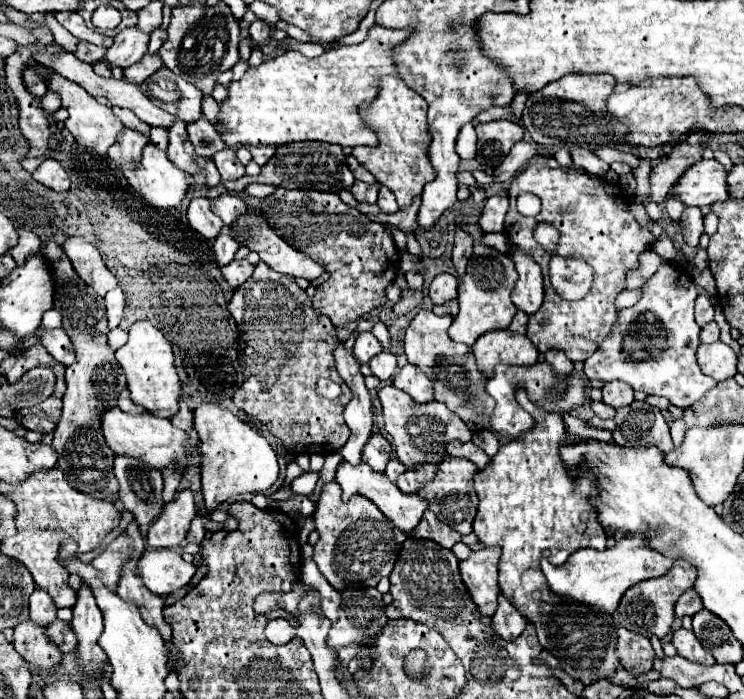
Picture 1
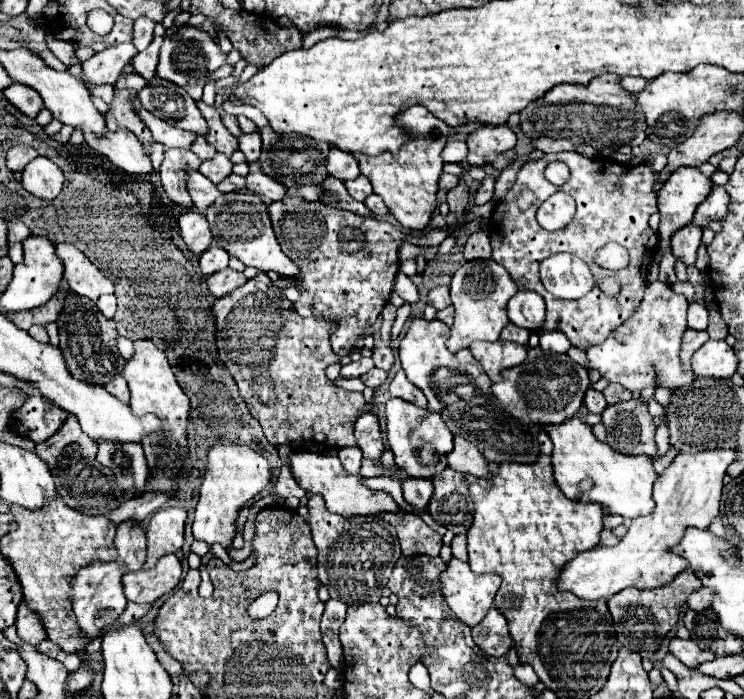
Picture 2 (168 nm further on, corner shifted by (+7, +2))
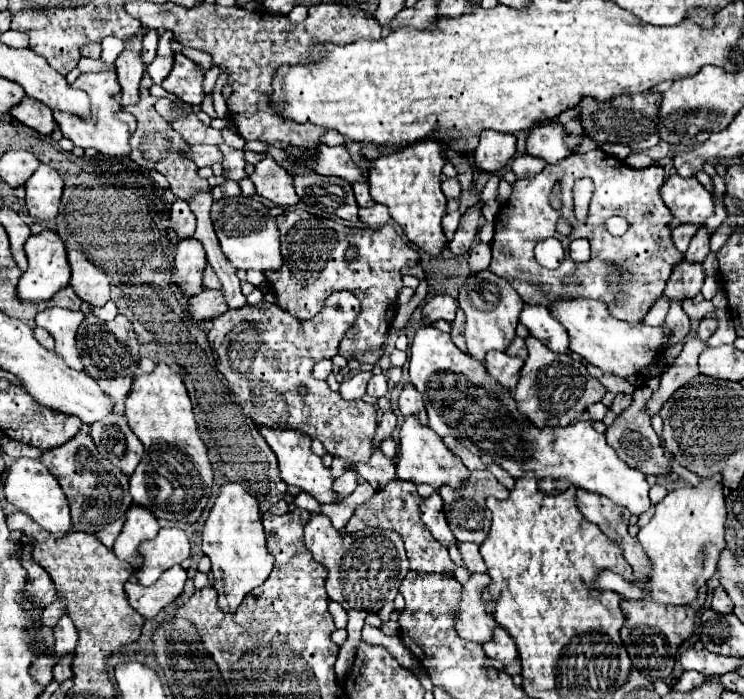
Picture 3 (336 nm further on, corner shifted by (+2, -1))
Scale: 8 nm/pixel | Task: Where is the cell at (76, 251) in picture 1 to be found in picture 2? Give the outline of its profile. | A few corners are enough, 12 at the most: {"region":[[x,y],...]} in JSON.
{"region":[[58,243],[56,255],[74,293],[96,301],[114,293],[74,245]]}

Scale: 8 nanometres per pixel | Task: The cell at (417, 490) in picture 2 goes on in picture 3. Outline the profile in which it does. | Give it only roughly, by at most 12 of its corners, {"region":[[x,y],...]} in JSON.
{"region":[[439,492],[421,502],[421,520],[445,546],[457,544]]}

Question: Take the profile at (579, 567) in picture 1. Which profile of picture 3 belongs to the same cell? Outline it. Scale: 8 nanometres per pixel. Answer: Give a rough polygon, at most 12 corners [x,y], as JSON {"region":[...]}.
{"region":[[721,474],[671,490],[637,534],[649,580],[595,590],[691,604],[725,546]]}

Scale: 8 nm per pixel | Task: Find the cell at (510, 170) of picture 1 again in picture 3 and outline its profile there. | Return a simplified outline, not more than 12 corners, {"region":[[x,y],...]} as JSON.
{"region":[[483,202],[467,208],[449,250],[463,256],[479,230]]}

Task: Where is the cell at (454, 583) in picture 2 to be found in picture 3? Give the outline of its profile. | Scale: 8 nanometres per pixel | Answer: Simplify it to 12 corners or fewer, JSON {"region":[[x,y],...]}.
{"region":[[471,574],[463,584],[457,634],[483,644],[495,620],[483,588],[489,574]]}

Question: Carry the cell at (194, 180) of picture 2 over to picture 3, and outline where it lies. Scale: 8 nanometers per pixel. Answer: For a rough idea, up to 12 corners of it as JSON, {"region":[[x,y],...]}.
{"region":[[149,74],[141,100],[137,118],[133,160],[169,180],[177,198],[191,202],[211,192],[191,160],[173,144],[185,140],[153,108]]}

